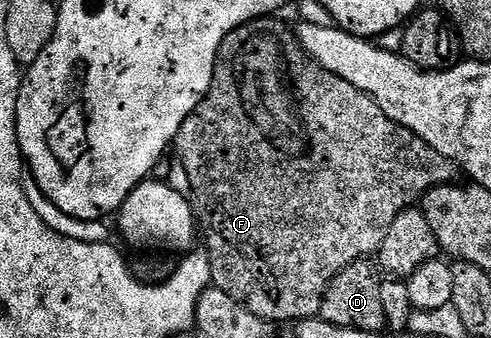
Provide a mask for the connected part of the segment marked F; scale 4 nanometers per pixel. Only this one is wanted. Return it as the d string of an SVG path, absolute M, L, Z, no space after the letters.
M280 17L256 19L245 27L230 32L224 39L220 55L216 58L216 76L212 88L194 109L194 113L186 117L182 129L176 134L174 151L180 154L180 163L188 174L188 183L196 190L196 195L204 206L204 212L199 212L198 219L203 230L204 227L208 230L206 254L212 266L214 286L234 297L234 301L241 303L250 313L266 321L317 318L334 277L338 277L338 273L342 273L342 269L352 263L375 256L386 241L386 233L390 233L390 225L394 225L394 217L398 217L398 213L415 208L433 187L454 183L458 179L458 168L454 160L440 155L438 149L434 149L422 137L395 123L372 96L362 93L362 89L312 59L301 45L299 34L293 28L291 31Z

